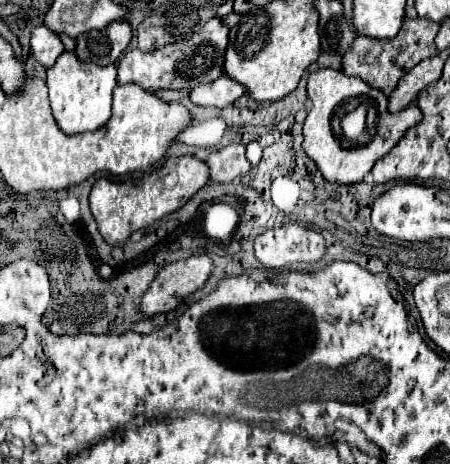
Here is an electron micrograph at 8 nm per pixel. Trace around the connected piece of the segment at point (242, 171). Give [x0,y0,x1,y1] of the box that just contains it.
[207,144,251,184]

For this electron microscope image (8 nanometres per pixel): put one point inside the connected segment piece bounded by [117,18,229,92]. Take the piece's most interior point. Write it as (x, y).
(183, 66)

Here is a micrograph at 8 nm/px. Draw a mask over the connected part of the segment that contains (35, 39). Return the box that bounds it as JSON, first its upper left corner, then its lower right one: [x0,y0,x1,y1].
[31,26,65,68]

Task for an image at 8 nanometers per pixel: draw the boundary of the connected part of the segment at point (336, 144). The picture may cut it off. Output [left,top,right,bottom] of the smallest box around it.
[303,68,423,184]

